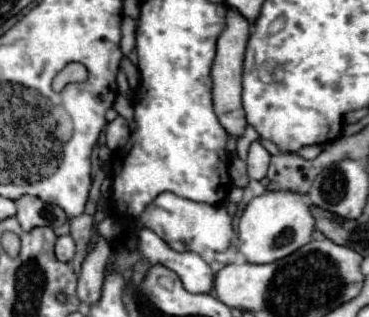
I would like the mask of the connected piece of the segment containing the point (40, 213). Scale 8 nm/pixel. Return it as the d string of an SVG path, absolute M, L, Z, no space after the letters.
M32 195L16 199L16 209L16 219L20 221L24 231L30 231L34 227L60 227L62 223L66 223L64 211L60 207L48 205Z

